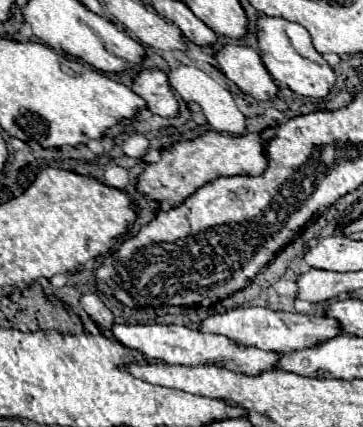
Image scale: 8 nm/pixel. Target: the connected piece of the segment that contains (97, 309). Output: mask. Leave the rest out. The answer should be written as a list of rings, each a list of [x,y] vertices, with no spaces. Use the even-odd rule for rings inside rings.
[[[94,292],[82,294],[80,304],[82,304],[82,308],[86,310],[86,314],[88,314],[94,322],[104,324],[104,328],[108,328],[108,324],[112,324],[112,322],[114,322],[112,312],[106,308],[106,304],[100,300],[100,296],[98,296],[98,294],[94,294]]]

